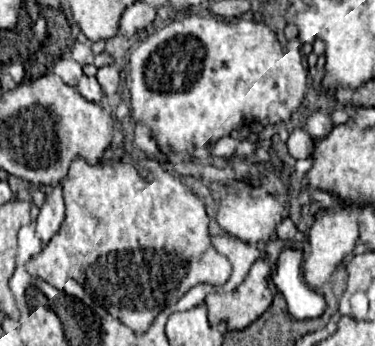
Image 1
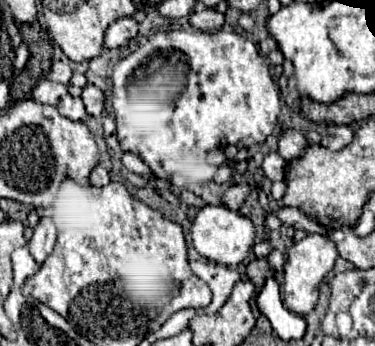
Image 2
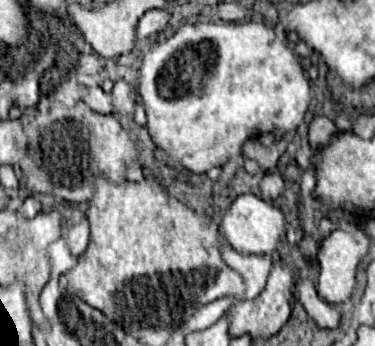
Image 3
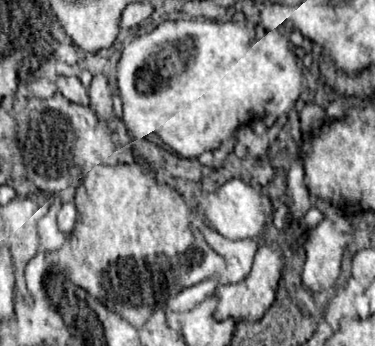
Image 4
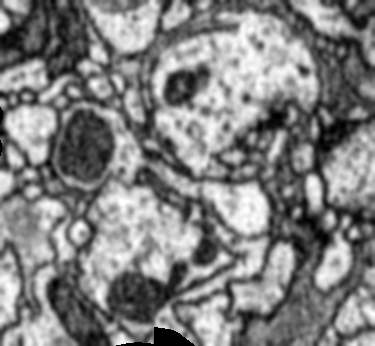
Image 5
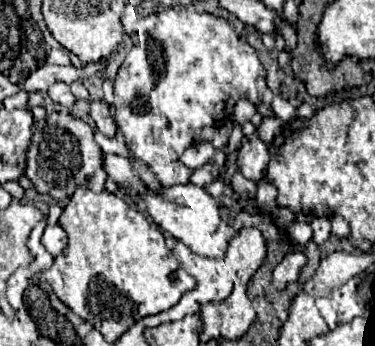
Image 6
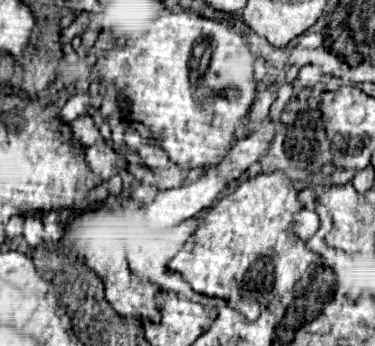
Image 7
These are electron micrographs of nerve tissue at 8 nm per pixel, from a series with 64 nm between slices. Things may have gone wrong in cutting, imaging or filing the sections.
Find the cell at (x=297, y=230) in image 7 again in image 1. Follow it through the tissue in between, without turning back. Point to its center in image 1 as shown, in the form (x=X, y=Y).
(x=51, y=215)

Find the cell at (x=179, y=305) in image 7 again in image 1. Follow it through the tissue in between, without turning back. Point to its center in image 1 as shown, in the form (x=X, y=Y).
(x=187, y=333)

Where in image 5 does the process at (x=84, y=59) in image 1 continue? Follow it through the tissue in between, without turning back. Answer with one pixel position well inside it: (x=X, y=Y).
(x=98, y=53)

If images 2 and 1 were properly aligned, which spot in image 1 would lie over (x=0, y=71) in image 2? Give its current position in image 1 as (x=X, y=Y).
(x=15, y=48)

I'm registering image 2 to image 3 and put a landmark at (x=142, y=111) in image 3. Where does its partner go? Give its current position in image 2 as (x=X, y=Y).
(x=110, y=118)

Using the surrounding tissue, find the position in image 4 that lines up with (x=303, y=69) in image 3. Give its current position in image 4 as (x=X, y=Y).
(x=297, y=57)

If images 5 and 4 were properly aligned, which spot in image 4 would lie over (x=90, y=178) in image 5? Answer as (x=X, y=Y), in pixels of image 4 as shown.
(x=62, y=176)

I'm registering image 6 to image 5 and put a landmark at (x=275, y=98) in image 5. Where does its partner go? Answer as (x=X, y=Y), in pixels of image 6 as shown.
(x=225, y=100)

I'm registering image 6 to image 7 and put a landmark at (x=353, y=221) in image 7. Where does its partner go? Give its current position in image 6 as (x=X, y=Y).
(x=9, y=236)

